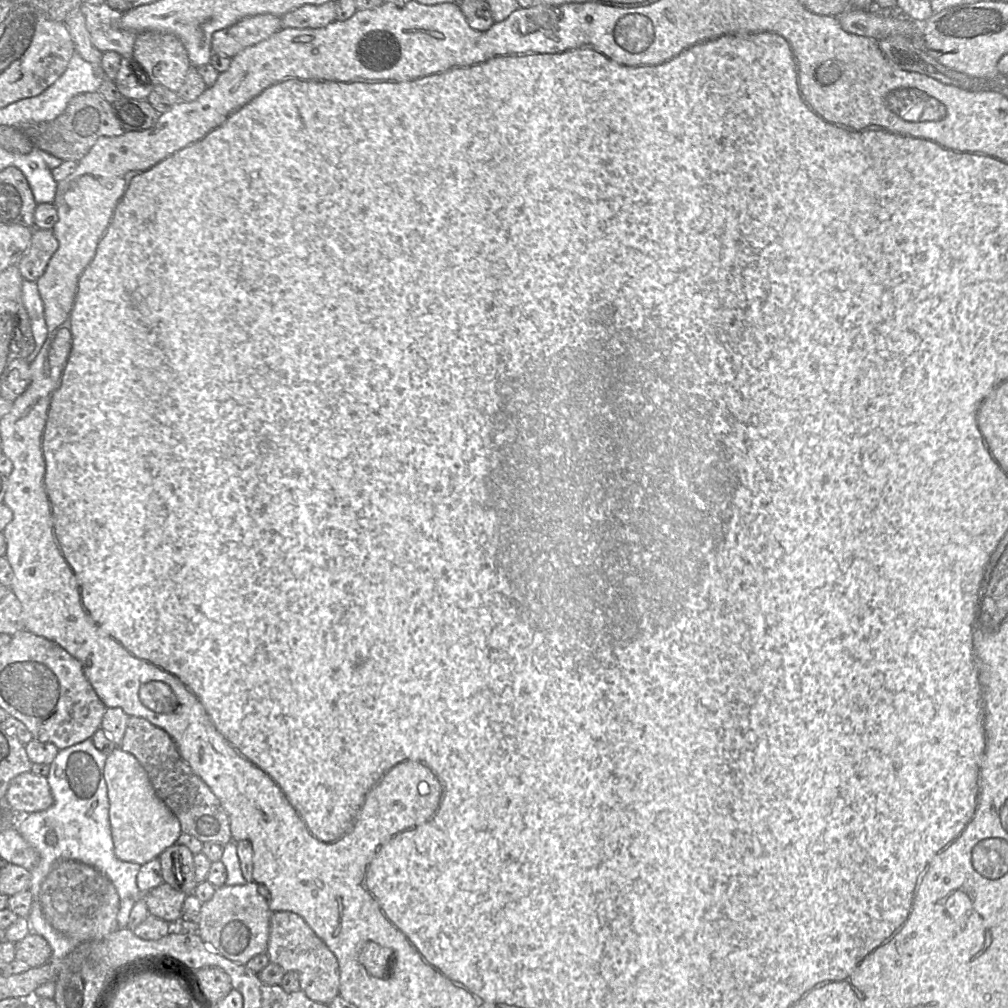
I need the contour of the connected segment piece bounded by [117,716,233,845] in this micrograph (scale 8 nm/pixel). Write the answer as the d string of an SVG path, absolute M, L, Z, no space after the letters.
M130 716L121 745L117 747L131 753L140 762L157 796L179 820L183 833L194 836L202 843L226 845L233 841L229 816L219 799L184 761L175 741L166 731L142 717Z

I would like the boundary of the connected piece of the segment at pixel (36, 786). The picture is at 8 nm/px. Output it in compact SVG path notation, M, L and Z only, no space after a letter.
M31 772L12 779L4 797L4 805L19 816L44 811L53 802L47 778Z

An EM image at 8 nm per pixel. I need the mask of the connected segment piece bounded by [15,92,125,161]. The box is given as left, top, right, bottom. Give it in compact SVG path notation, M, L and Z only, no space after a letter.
M99 92L80 93L74 96L68 103L64 112L50 122L36 124L22 124L15 127L21 130L31 141L33 146L63 161L80 161L83 159L98 139L102 137L116 137L125 133L115 108Z

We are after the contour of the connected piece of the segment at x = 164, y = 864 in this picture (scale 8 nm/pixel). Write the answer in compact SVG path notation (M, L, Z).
M175 843L158 858L164 882L186 894L193 894L198 883L195 880L194 854L189 848Z

